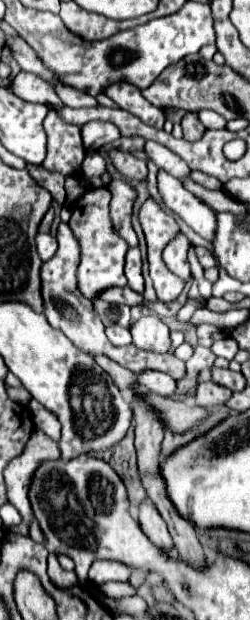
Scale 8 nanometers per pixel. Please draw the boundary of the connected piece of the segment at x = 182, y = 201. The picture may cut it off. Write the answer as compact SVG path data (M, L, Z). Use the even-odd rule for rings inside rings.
M164 170L158 172L158 190L164 204L174 210L196 234L200 234L208 244L212 244L218 228L216 214L212 212L212 208L188 190L184 190L180 180Z

